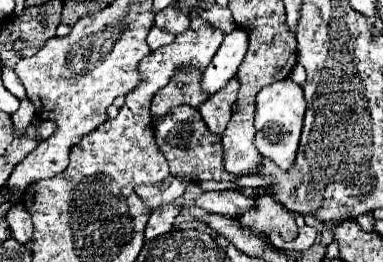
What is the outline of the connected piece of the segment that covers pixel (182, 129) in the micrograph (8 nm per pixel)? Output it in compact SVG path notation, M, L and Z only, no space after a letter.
M186 105L174 107L174 111L168 111L168 115L158 119L156 123L158 147L166 155L172 175L192 179L192 183L202 183L210 179L236 181L236 175L230 175L222 167L222 137L210 135L210 131L206 131L206 123L202 123L202 115L198 115L198 109Z

